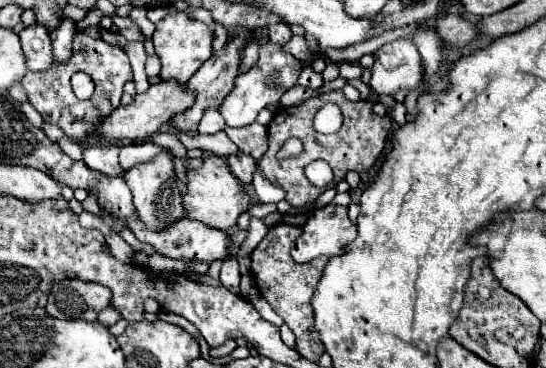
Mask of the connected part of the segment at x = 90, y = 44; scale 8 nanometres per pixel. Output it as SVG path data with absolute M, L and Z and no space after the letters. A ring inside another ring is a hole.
M77 33L73 39L73 55L67 63L51 65L47 71L27 73L21 83L29 95L29 103L43 115L43 119L47 123L57 125L69 137L79 137L79 135L91 131L91 127L95 127L95 123L99 123L99 119L107 117L111 111L115 111L115 107L119 107L123 85L131 77L133 77L131 65L129 65L127 53L121 47L109 45L101 39L93 39L87 33ZM75 71L85 71L95 83L95 93L89 101L79 101L73 95L69 79Z

